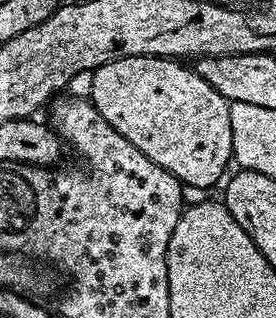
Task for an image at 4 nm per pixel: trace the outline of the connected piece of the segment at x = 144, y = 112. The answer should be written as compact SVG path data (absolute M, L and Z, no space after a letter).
M119 56L94 69L88 96L96 110L100 110L104 122L128 138L136 150L148 154L156 166L164 166L164 170L171 172L183 185L210 188L227 175L226 167L232 164L231 101L225 100L216 89L208 86L197 70L185 68L182 64L185 63L165 56Z

